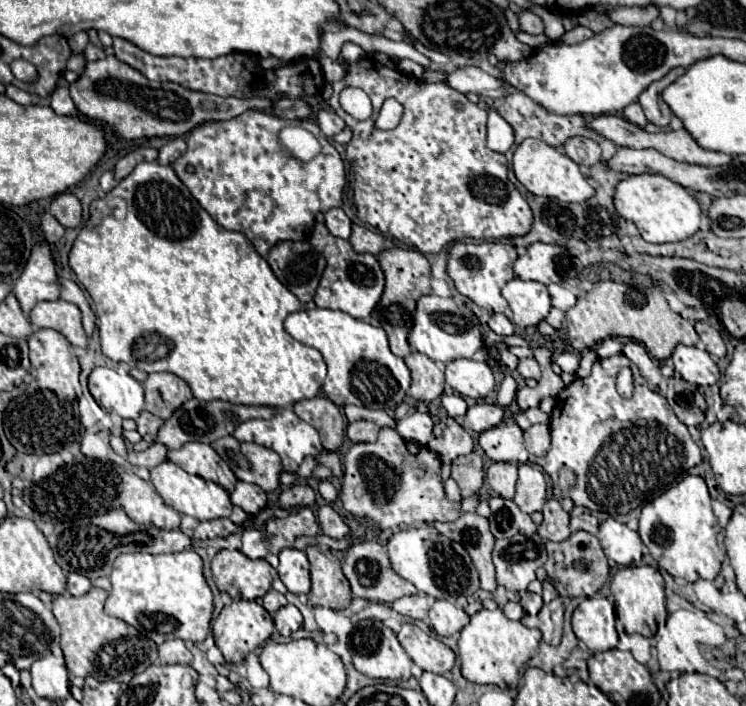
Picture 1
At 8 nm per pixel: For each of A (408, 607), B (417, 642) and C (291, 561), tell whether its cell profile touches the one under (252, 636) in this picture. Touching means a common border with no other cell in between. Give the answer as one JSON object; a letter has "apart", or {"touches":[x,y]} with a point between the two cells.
{"A":"apart","B":"apart","C":"apart"}

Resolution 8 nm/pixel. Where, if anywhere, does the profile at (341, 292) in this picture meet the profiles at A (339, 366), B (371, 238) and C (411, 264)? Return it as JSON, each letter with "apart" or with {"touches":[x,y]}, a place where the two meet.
{"A":{"touches":[343,311]},"B":{"touches":[359,252]},"C":{"touches":[384,285]}}

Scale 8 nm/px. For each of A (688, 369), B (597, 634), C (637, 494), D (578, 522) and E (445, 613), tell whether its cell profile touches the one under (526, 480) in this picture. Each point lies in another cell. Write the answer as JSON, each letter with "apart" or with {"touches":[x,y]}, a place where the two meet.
{"A":"apart","B":"apart","C":{"touches":[540,468]},"D":"apart","E":"apart"}

